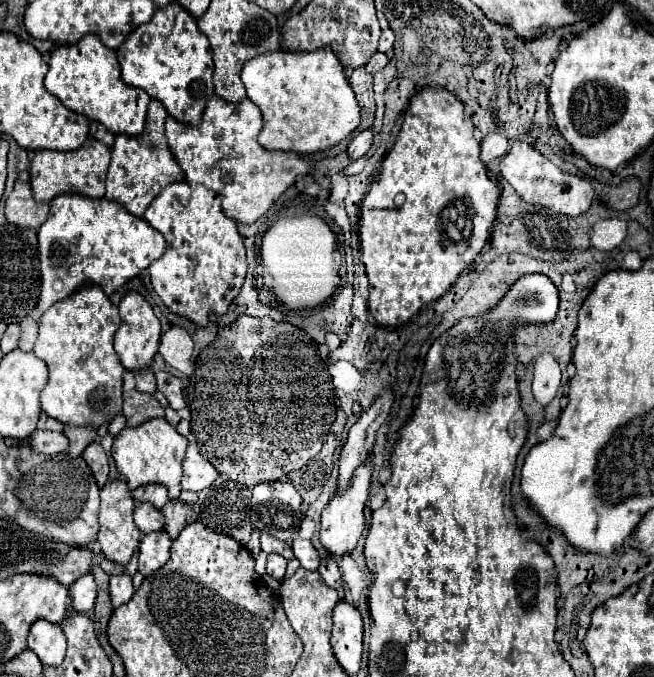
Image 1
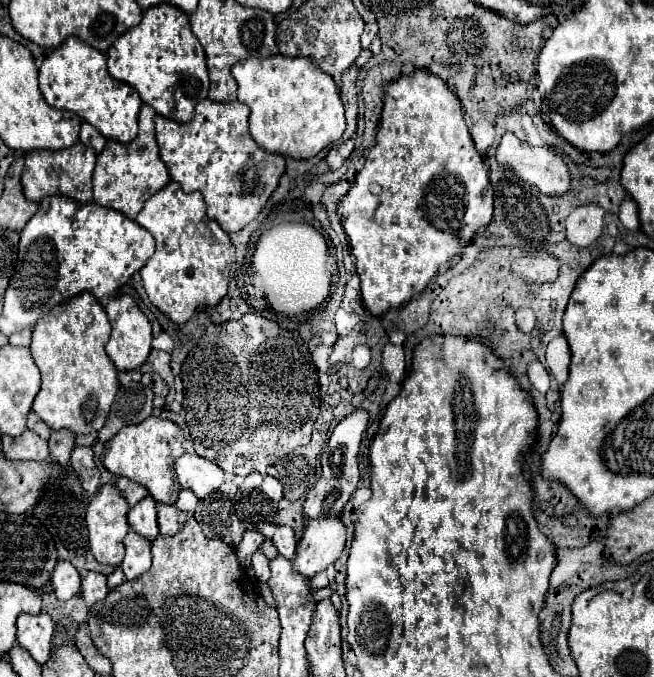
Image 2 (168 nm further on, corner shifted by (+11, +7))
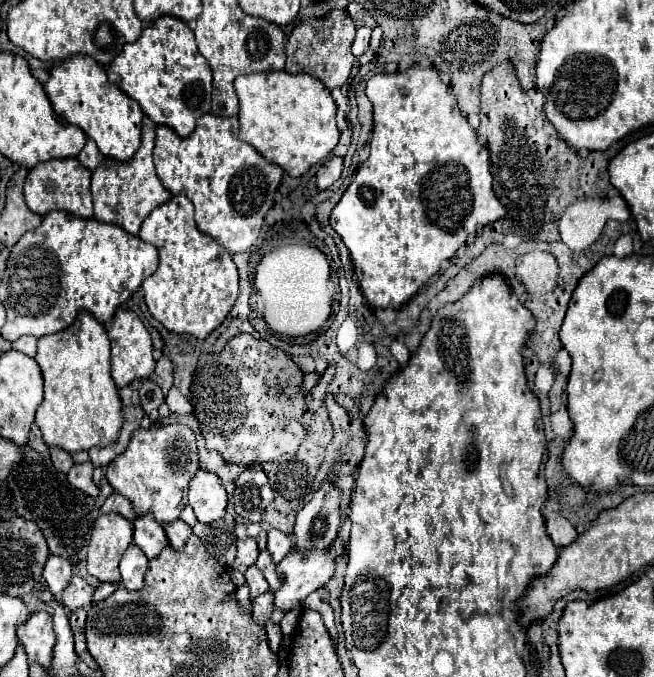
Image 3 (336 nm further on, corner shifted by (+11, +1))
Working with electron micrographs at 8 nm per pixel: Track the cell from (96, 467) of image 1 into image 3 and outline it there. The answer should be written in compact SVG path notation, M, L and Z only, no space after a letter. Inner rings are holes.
M90 460L84 462L84 464L74 464L74 466L70 468L70 472L68 472L68 482L70 482L74 488L82 490L84 494L96 498L100 490L98 490L98 486L92 482L92 470L94 470L94 466L92 466Z

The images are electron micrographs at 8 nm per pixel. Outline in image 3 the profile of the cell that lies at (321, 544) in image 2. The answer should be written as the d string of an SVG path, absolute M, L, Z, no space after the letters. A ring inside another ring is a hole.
M290 550L276 566L282 588L274 594L274 606L292 610L314 590L322 588L334 574L336 554L332 550Z

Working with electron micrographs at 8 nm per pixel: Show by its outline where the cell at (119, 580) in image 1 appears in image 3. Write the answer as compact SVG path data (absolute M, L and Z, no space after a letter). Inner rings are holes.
M74 576L68 584L68 588L60 594L60 602L68 610L78 610L78 608L90 608L92 606L92 596L94 596L94 586L90 586L86 580L80 576Z

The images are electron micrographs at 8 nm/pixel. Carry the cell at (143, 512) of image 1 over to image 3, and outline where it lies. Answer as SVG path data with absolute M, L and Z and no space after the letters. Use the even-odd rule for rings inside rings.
M142 514L134 518L134 544L140 546L140 550L148 558L158 556L160 550L168 546L164 528L152 518L152 514Z

